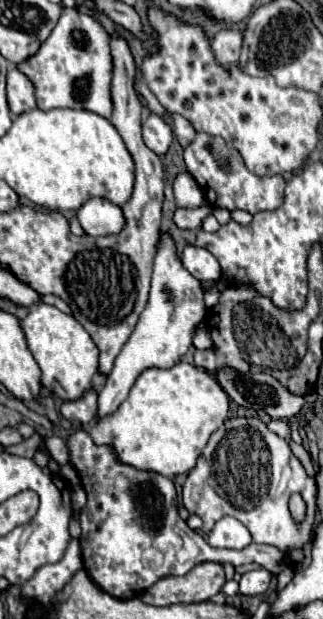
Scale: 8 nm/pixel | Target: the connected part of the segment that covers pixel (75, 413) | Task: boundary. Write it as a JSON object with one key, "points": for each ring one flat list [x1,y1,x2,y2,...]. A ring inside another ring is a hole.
{"points":[[89,390,79,400,63,402,61,414,75,426,89,426,97,414,97,394,93,390]]}

